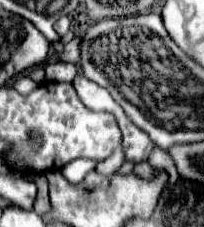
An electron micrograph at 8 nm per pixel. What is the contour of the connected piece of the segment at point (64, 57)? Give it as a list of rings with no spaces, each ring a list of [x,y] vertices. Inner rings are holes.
[[[74,38],[72,42],[68,42],[66,46],[64,46],[64,52],[58,56],[62,62],[78,62],[78,56],[80,56],[80,42],[82,42],[82,38]]]

